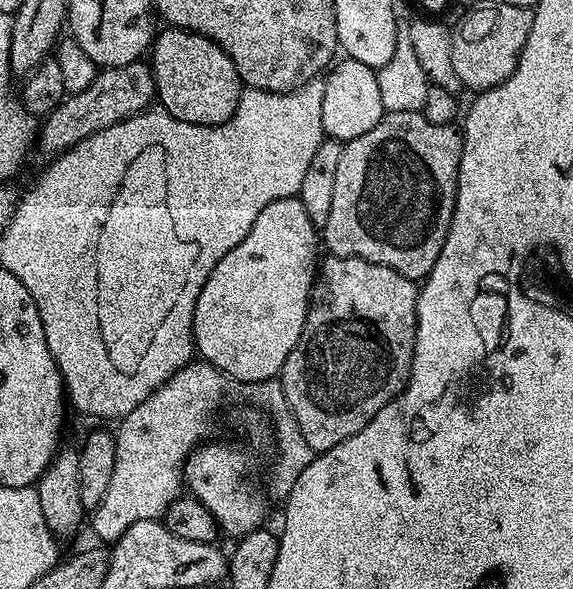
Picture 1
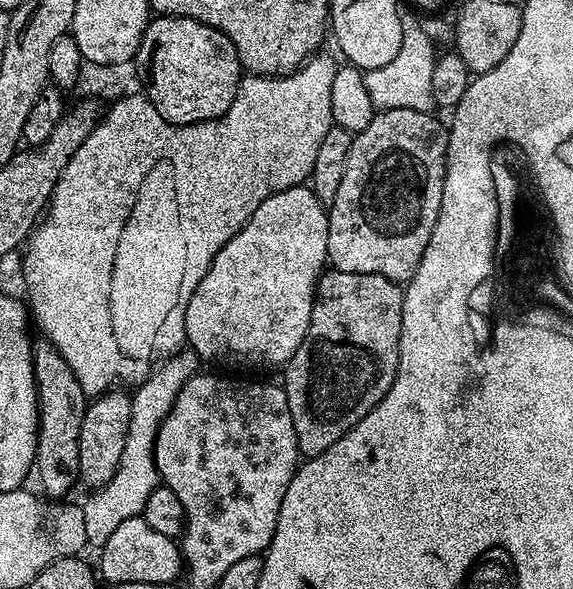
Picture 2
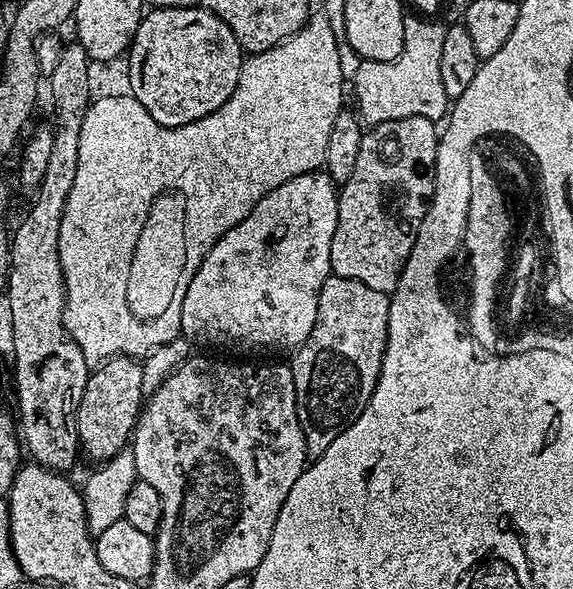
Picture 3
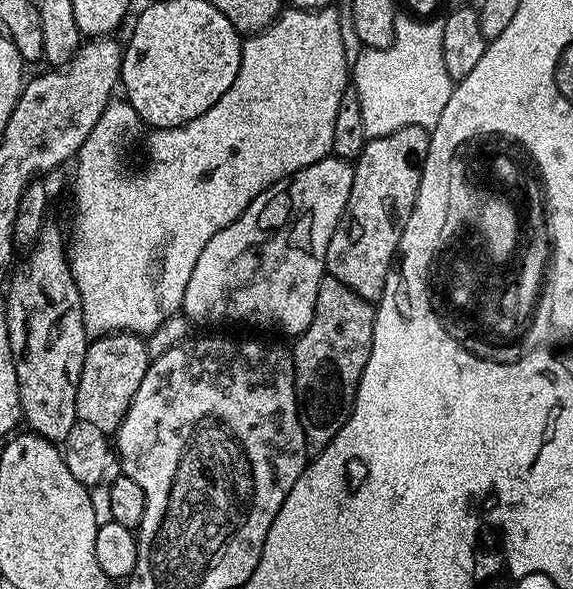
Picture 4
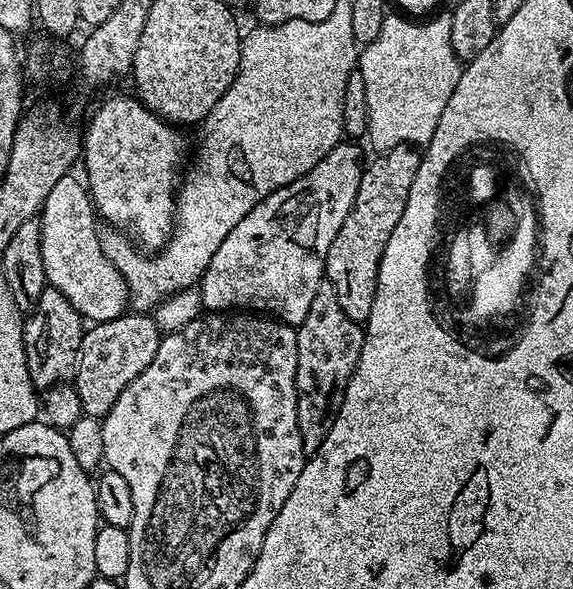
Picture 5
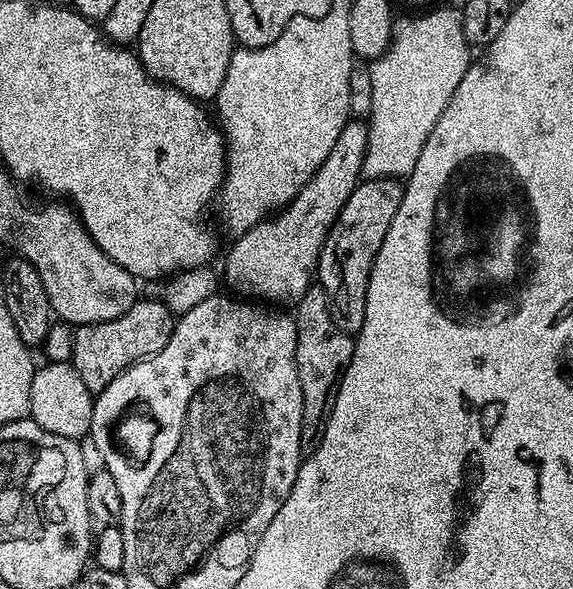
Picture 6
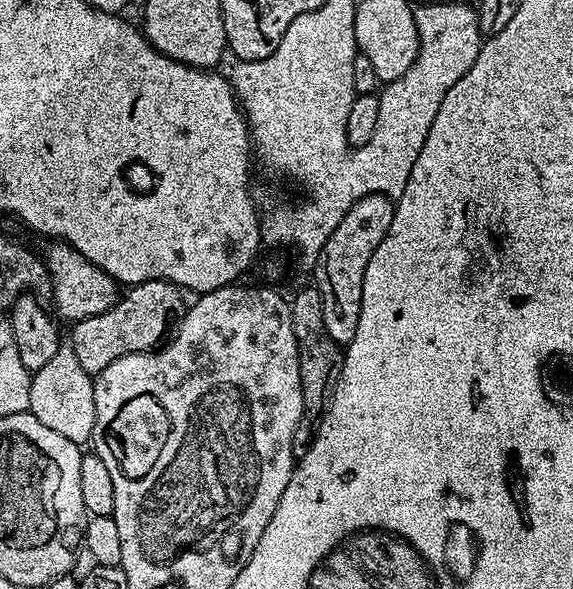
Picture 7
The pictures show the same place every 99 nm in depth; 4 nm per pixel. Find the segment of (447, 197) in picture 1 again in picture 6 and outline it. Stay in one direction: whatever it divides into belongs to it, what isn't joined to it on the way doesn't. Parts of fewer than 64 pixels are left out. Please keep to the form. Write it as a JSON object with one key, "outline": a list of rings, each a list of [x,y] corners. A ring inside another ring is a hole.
{"outline":[[[361,179],[354,194],[342,206],[338,218],[332,223],[326,242],[320,251],[320,261],[316,264],[315,275],[318,283],[330,298],[330,318],[338,330],[355,334],[362,330],[366,318],[366,290],[370,286],[370,270],[382,242],[386,242],[386,230],[402,206],[404,184],[399,179]]]}

